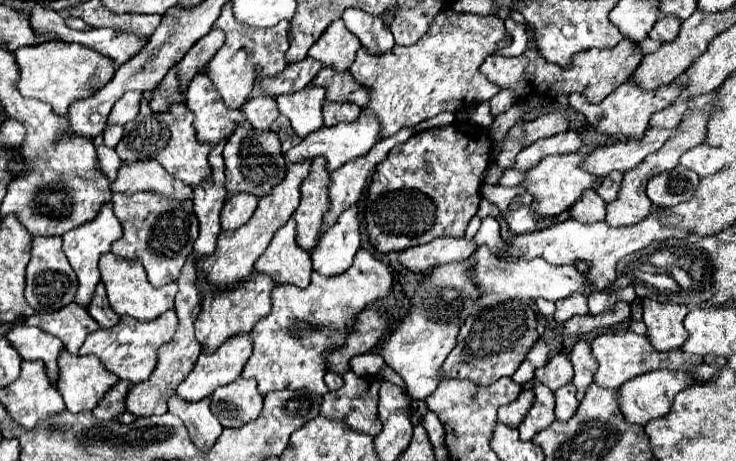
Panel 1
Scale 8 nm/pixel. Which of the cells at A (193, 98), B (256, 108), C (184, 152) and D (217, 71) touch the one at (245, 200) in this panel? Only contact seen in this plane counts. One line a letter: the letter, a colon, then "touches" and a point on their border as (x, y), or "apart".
A: apart
B: apart
C: apart
D: apart

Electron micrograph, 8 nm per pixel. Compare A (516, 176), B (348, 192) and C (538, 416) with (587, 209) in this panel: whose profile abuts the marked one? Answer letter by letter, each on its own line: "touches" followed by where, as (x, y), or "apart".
A: apart
B: apart
C: apart

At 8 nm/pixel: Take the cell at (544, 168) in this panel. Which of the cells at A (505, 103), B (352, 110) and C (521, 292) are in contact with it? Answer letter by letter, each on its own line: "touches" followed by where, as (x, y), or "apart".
A: apart
B: apart
C: apart

